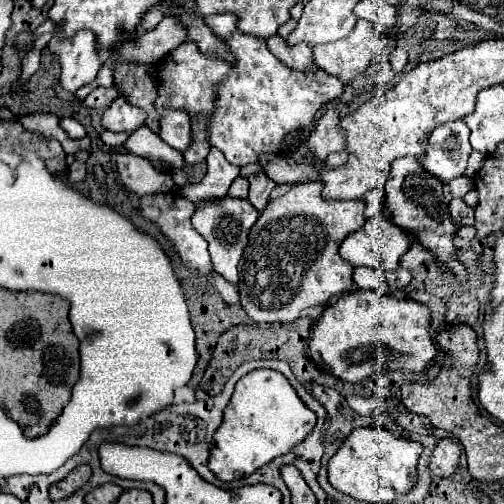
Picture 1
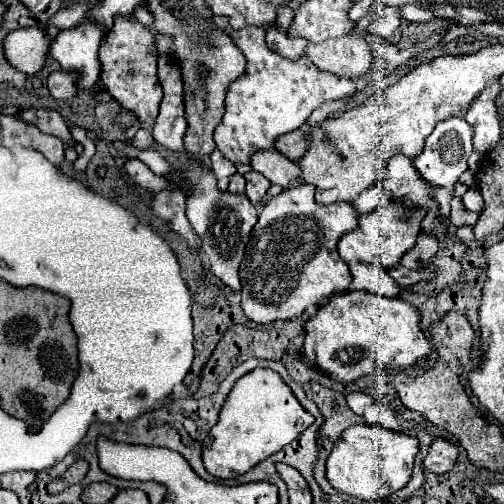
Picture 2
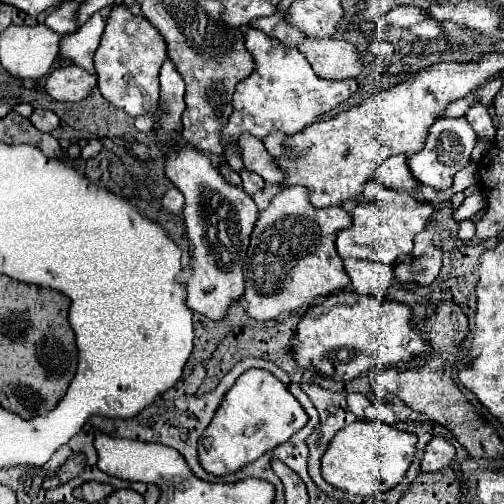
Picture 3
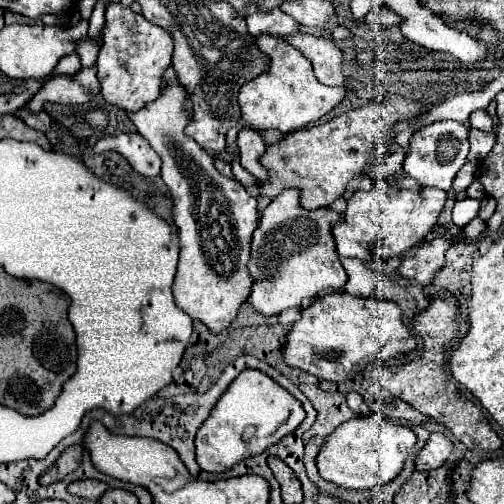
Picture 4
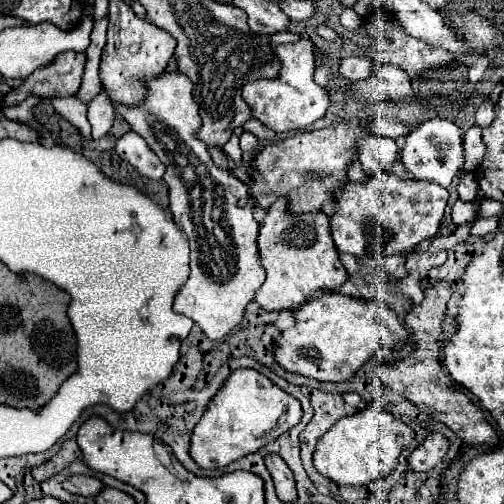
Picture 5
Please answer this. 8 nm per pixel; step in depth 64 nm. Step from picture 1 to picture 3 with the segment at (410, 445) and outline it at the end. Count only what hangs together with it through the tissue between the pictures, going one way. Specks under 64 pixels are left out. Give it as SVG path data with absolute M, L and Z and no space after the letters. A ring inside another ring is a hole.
M356 420L330 440L328 450L322 456L322 478L348 494L372 496L378 490L394 488L406 474L412 456L416 452L416 436L408 432L400 432L384 422Z

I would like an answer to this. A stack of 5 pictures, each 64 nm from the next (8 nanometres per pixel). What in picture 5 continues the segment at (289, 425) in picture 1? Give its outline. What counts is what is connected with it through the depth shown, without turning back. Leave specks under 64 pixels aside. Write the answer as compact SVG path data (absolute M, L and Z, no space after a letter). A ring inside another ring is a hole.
M236 370L224 380L220 392L212 396L212 404L196 424L190 436L190 456L200 468L222 468L234 460L256 452L282 432L296 426L302 418L300 402L272 384L256 370Z

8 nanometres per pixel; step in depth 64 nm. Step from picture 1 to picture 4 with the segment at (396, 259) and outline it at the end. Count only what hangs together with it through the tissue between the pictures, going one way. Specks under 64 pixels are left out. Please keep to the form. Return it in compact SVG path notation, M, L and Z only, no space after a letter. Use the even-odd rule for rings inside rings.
M380 178L374 180L374 188L364 192L356 190L346 200L344 220L332 226L332 234L336 240L336 250L340 256L370 260L382 258L388 260L396 254L406 254L418 242L422 242L428 234L432 234L438 216L444 208L446 192L426 186L422 190L402 190L396 184Z

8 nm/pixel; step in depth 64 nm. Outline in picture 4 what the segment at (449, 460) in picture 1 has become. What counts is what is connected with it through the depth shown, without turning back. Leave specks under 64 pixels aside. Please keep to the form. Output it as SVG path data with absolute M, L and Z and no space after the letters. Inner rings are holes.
M434 432L424 444L424 448L418 452L414 466L416 470L434 470L446 462L450 452L452 452L452 442L444 434Z

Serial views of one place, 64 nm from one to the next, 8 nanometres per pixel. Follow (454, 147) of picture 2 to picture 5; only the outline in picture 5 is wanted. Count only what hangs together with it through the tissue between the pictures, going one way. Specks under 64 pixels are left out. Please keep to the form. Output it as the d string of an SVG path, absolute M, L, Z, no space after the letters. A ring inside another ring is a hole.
M432 118L428 122L422 122L418 128L414 128L406 136L406 144L400 150L400 162L406 166L406 170L418 178L418 180L432 180L444 188L452 182L456 172L464 164L464 148L462 148L462 130L442 118Z

